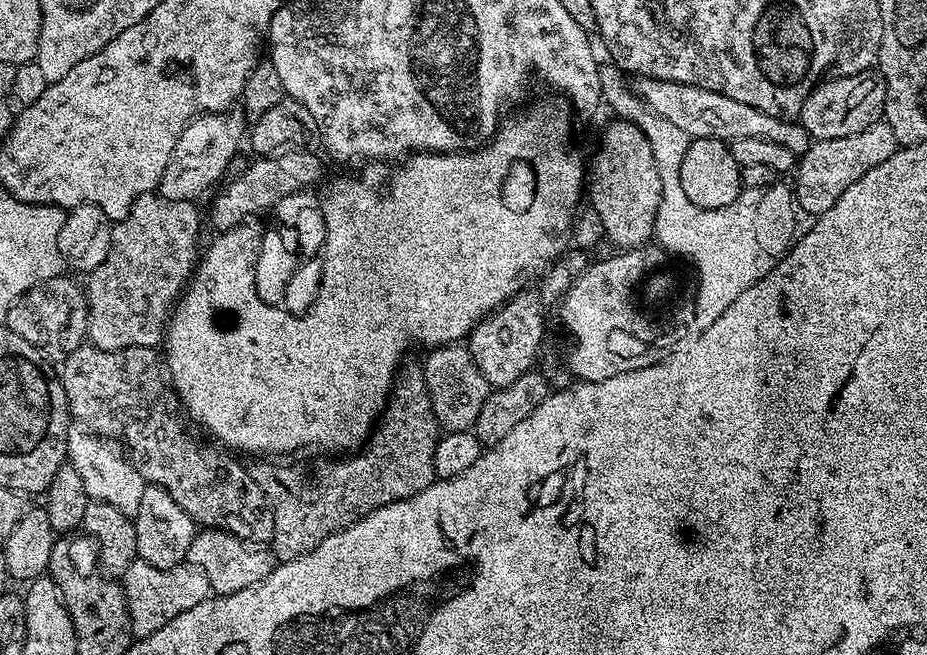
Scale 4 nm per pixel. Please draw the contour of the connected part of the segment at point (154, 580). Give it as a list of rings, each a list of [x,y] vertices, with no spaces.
[[[138,558],[124,572],[122,587],[128,603],[132,634],[136,638],[154,634],[154,630],[162,630],[162,626],[166,626],[170,618],[186,614],[186,610],[198,606],[198,602],[206,602],[213,595],[210,578],[206,578],[206,574],[198,566],[187,562],[173,568],[159,568]]]

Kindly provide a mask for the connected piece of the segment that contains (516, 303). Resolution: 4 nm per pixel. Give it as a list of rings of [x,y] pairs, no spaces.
[[[521,290],[504,301],[490,316],[484,317],[466,337],[466,346],[493,389],[510,386],[522,374],[537,367],[536,355],[544,340],[545,301],[539,291]]]

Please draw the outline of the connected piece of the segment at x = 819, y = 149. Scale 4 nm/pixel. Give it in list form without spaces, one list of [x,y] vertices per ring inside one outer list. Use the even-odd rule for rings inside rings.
[[[887,122],[866,126],[858,134],[850,134],[846,138],[834,138],[833,140],[817,140],[809,143],[803,156],[799,157],[794,169],[796,184],[794,191],[798,202],[802,202],[802,210],[806,210],[811,216],[821,216],[866,170],[874,170],[874,166],[886,162],[890,154],[894,154],[898,147],[896,141],[897,129],[891,128]]]

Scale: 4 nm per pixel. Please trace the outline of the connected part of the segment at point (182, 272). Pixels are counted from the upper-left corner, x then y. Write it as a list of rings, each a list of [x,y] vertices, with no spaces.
[[[149,194],[139,196],[130,206],[130,214],[113,223],[110,254],[106,262],[86,276],[87,343],[93,344],[98,350],[126,350],[134,346],[159,349],[163,345],[172,309],[180,299],[198,260],[196,243],[200,240],[202,212],[196,207],[191,200],[165,200],[159,194]]]

